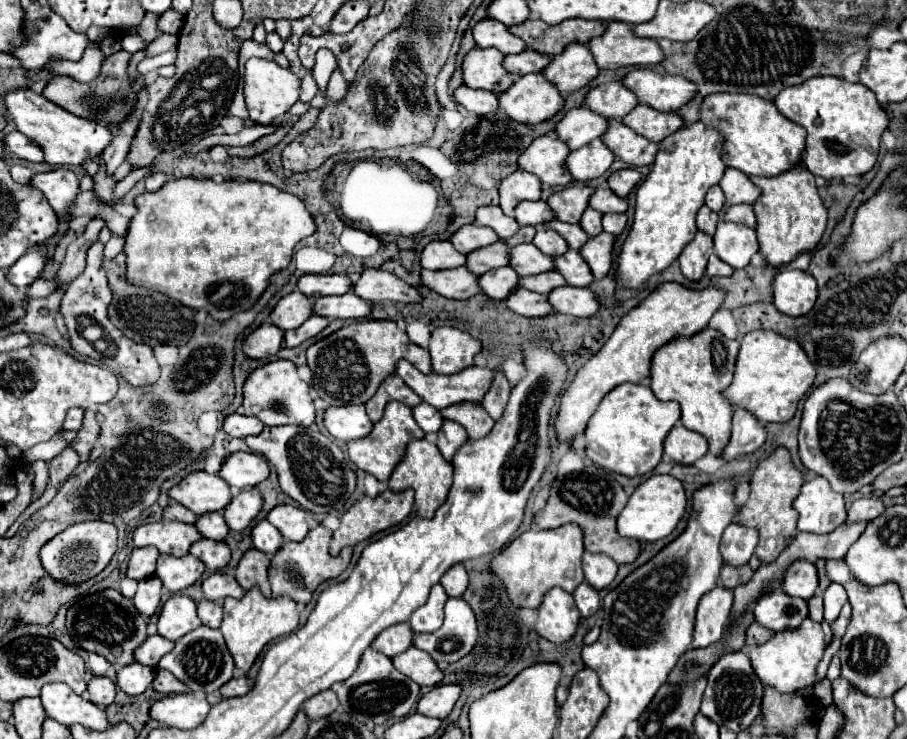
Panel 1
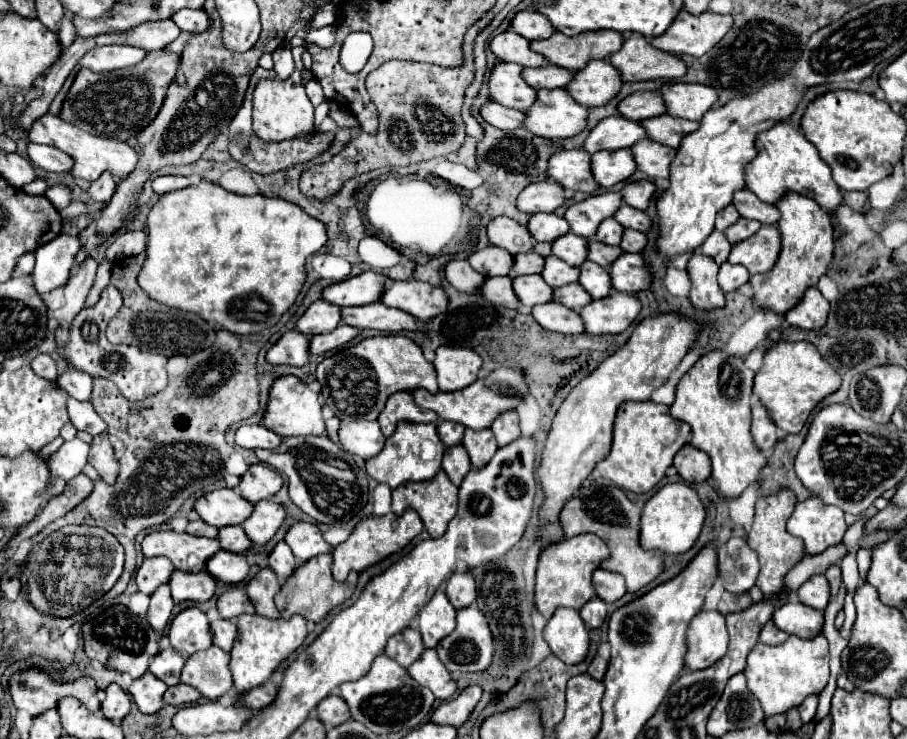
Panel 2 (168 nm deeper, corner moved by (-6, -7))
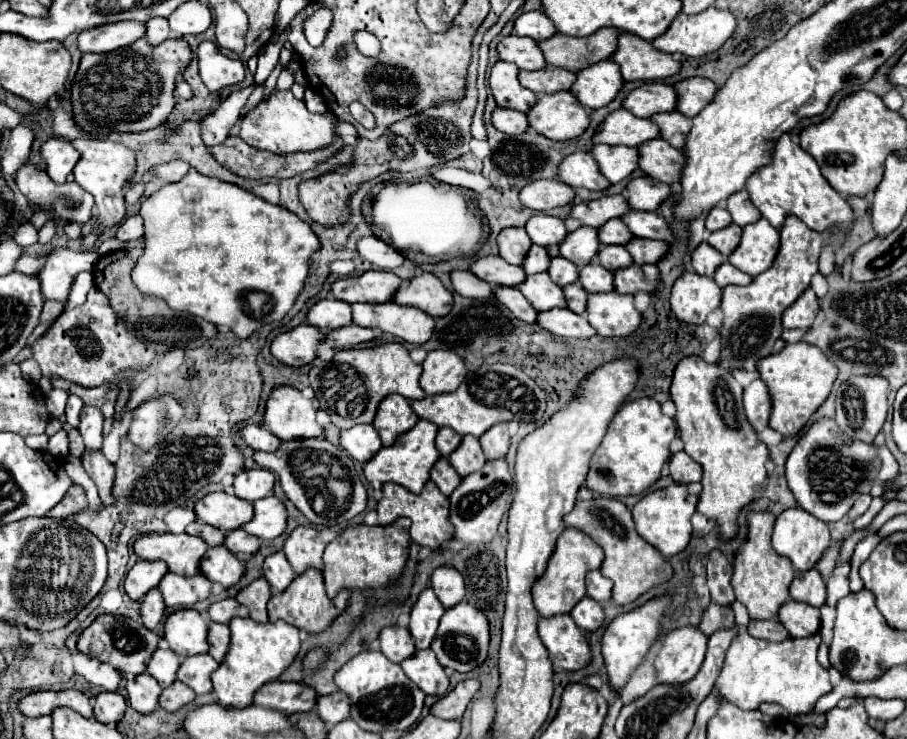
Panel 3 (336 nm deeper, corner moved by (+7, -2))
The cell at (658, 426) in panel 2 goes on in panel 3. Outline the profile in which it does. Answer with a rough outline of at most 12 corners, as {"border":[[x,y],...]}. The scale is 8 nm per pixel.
{"border":[[654,398],[626,402],[590,460],[602,496],[650,488],[676,422]]}

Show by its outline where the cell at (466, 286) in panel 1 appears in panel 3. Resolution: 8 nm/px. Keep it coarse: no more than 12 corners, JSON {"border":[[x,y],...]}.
{"border":[[508,286],[492,288],[496,302],[516,318],[534,324],[536,310]]}

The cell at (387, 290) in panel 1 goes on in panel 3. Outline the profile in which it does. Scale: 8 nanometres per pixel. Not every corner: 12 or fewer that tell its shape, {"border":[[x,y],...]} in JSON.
{"border":[[428,272],[406,280],[392,302],[430,316],[452,310],[452,294]]}

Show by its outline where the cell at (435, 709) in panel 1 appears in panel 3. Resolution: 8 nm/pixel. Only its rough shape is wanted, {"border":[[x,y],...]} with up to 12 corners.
{"border":[[462,680],[430,712],[460,720],[478,690],[478,680]]}

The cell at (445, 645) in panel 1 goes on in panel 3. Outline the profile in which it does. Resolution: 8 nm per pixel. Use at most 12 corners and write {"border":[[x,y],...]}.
{"border":[[468,602],[444,612],[430,648],[444,668],[486,660],[486,616]]}

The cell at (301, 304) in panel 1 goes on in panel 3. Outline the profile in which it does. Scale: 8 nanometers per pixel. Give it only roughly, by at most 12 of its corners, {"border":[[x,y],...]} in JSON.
{"border":[[324,298],[306,314],[322,332],[352,324],[348,302]]}

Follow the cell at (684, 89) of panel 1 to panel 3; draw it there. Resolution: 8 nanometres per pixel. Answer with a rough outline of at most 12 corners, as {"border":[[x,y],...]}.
{"border":[[708,78],[674,84],[676,110],[696,116],[718,90]]}

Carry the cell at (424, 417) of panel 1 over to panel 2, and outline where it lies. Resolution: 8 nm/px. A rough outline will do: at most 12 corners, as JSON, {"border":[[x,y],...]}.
{"border":[[439,423],[439,437],[447,447],[463,441],[459,423]]}

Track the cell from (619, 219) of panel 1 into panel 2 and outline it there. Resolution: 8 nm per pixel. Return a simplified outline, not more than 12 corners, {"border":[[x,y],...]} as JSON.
{"border":[[625,229],[623,251],[643,253],[645,233]]}

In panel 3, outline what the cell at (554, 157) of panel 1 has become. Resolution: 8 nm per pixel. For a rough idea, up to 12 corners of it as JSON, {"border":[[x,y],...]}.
{"border":[[588,152],[558,164],[558,178],[572,188],[604,190],[610,182]]}

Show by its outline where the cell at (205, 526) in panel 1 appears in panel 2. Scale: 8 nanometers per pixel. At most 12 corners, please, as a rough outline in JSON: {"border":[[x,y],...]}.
{"border":[[241,525],[219,529],[225,551],[247,553],[253,541]]}

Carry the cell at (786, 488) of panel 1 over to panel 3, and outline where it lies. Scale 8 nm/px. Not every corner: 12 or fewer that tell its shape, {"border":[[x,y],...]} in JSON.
{"border":[[770,510],[746,514],[734,558],[736,598],[772,620],[790,600],[794,566],[774,554]]}

